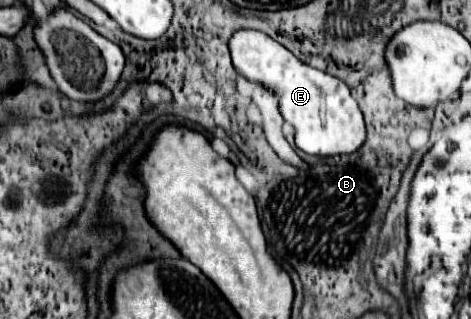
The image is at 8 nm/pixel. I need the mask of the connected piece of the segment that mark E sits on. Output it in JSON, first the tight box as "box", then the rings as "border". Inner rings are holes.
{"box":[230,29,366,155],"border":[[[240,29],[230,41],[234,69],[248,81],[260,81],[280,97],[280,113],[296,127],[296,147],[308,155],[350,155],[366,141],[366,123],[350,89],[336,77],[302,65],[286,47],[262,31]]]}

